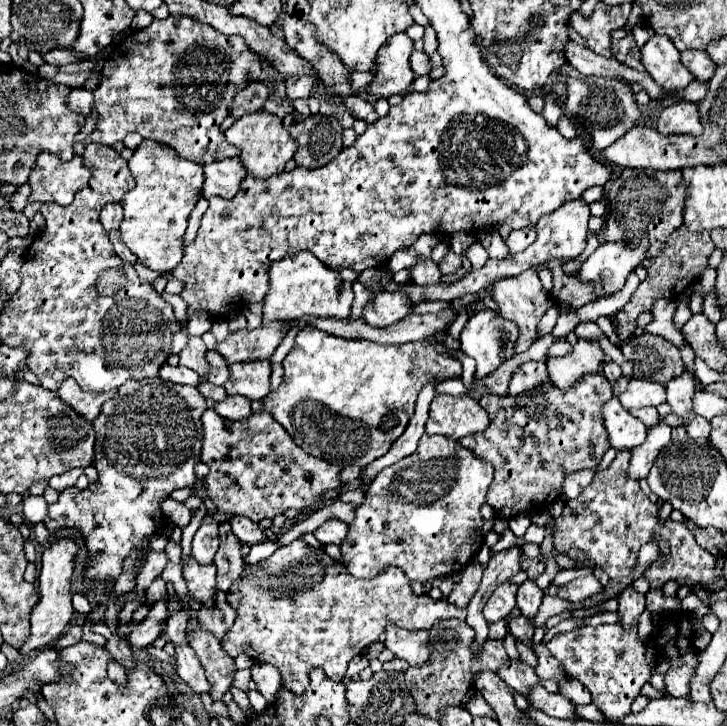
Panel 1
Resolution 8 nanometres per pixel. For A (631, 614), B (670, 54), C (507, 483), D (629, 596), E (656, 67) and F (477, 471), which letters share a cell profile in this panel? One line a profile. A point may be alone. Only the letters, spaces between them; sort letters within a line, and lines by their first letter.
A D
B E
C
F

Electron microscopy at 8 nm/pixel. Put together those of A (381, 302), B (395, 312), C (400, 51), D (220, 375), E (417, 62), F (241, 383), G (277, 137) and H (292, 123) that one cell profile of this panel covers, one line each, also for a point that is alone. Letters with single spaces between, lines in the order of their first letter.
A B
C
D
E
F
G
H

